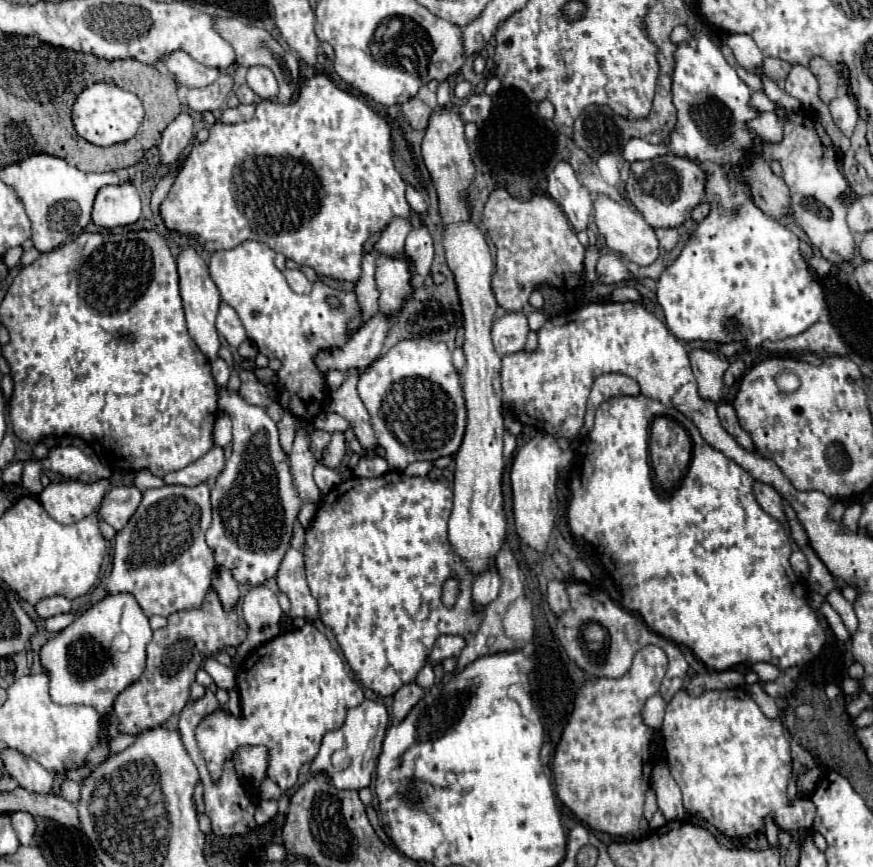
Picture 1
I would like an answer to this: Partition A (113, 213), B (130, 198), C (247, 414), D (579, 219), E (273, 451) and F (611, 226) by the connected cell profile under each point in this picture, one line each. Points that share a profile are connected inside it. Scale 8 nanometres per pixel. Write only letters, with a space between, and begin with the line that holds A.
A B
C E
D
F

